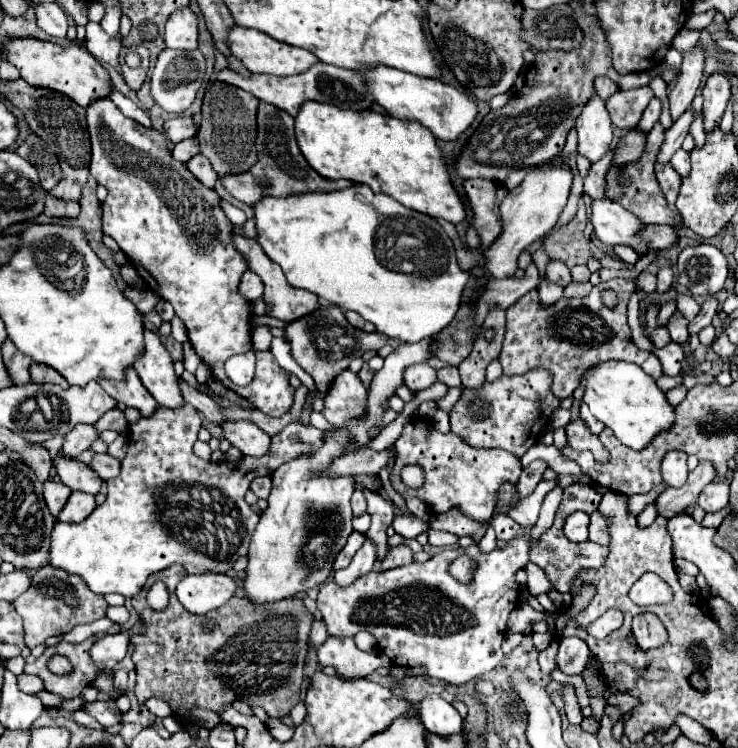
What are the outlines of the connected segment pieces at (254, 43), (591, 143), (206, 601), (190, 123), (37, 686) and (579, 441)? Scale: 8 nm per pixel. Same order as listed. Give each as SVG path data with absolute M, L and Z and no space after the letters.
M236 26L232 34L228 34L228 46L232 54L246 64L246 68L252 74L272 74L272 76L292 76L292 74L302 74L310 66L318 64L320 60L312 52L304 52L302 48L290 46L290 44L280 44L278 40L272 40L270 36L264 36L264 32L248 30L242 26Z
M594 96L582 108L582 116L578 116L576 120L576 130L578 130L578 154L588 158L590 164L598 162L610 150L614 126L600 96Z
M188 574L176 586L180 604L190 614L204 614L226 604L236 592L236 582L226 574Z
M176 116L176 118L170 118L166 124L164 124L164 134L166 138L176 144L184 138L194 138L198 132L198 124L192 120L192 118L186 118L186 116Z
M20 674L18 676L18 686L20 686L22 692L34 694L34 692L42 690L42 680L38 676L32 676L32 674Z
M576 418L572 420L565 428L566 436L568 436L568 444L574 448L575 451L582 452L584 450L590 450L594 454L594 458L598 462L608 462L608 450L602 446L602 442L598 440L598 436L594 436L586 424Z

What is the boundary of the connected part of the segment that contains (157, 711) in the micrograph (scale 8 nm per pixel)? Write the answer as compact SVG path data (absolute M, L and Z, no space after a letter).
M150 698L145 702L146 707L154 716L158 716L158 718L166 718L166 716L174 716L174 710L170 708L170 704L168 702L164 702L164 700L160 698Z

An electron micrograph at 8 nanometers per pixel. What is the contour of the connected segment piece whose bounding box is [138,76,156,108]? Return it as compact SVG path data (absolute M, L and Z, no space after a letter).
M148 76L148 80L144 82L144 88L140 88L138 100L140 100L140 104L142 104L144 108L152 108L152 106L156 104L154 98L152 98L152 94L150 94L150 76Z

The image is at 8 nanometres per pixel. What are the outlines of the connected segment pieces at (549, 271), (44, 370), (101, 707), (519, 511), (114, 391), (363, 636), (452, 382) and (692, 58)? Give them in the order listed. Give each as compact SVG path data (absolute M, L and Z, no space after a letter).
M550 262L546 268L546 280L552 284L558 284L562 288L568 286L568 282L572 282L570 278L570 270L566 268L564 262Z
M32 364L30 374L32 374L32 382L38 382L38 384L48 382L59 385L63 389L68 389L70 387L64 377L52 367L44 364Z
M102 700L102 702L90 702L84 706L84 710L88 714L92 714L104 728L110 728L110 726L116 726L122 722L122 714L120 710L116 708L116 702L114 700Z
M542 480L530 496L522 498L522 500L508 512L508 516L510 516L512 520L516 520L518 524L522 524L522 528L526 528L526 530L532 528L532 526L536 524L536 520L538 520L538 512L540 512L540 506L542 506L544 496L546 496L554 486L556 486L556 480L552 480L552 482L544 482L544 480Z
M128 368L124 384L112 384L112 380L98 380L98 384L102 384L102 388L118 404L124 404L128 408L136 408L140 412L140 416L144 416L144 418L150 418L160 408L156 404L156 400L142 386L142 382L140 382L140 378L138 378L134 368Z
M358 632L358 634L354 636L354 642L356 642L356 646L358 646L360 650L372 652L372 650L376 648L376 638L374 638L370 632Z
M444 366L444 368L436 370L436 378L438 378L438 382L442 382L446 386L460 386L458 368L454 368L454 366Z
M698 46L682 54L680 74L674 82L674 88L670 88L672 120L678 120L684 114L684 108L696 96L696 90L700 88L700 82L704 76L704 62L706 62L706 52L702 52L702 48Z

